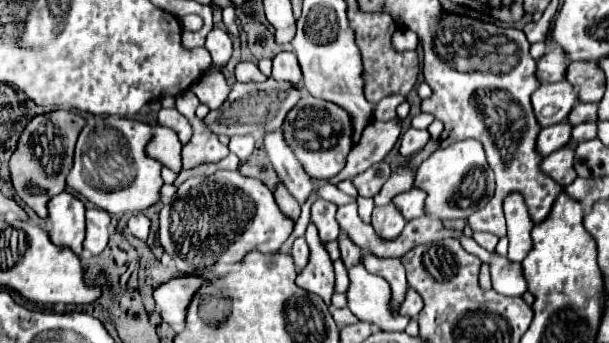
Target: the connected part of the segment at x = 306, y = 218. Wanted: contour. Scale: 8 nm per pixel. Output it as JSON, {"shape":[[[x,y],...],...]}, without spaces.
{"shape":[[[312,191],[310,197],[307,199],[307,201],[301,206],[301,214],[295,224],[295,227],[293,228],[292,233],[286,240],[287,245],[291,245],[292,242],[298,237],[304,236],[306,228],[308,224],[310,223],[310,217],[311,217],[311,206],[312,204],[318,199],[318,195],[316,191]]]}

